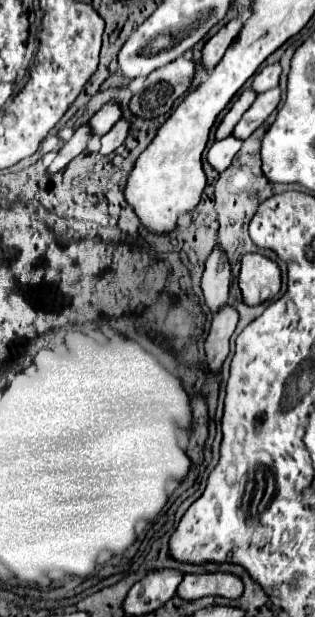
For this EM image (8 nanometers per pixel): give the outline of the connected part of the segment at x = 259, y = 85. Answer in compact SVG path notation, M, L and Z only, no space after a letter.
M278 62L272 64L272 66L264 66L262 72L256 74L256 78L254 78L254 82L252 82L252 90L256 90L258 94L262 94L262 92L278 86L280 74L282 74L282 68L280 68Z

